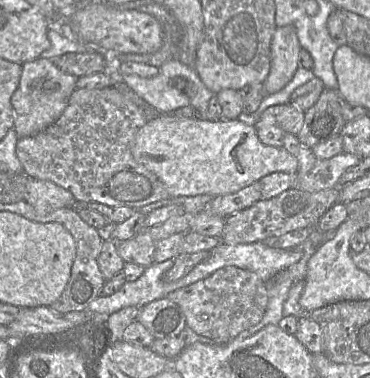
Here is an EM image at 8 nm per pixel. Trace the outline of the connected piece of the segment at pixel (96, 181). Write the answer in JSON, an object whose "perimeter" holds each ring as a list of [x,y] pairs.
{"perimeter":[[[106,87],[103,89],[76,88],[69,99],[68,105],[57,121],[35,135],[18,139],[16,144],[16,155],[24,169],[24,173],[28,177],[53,182],[69,191],[74,196],[75,200],[81,204],[97,202],[113,207],[129,207],[138,210],[150,203],[170,198],[169,193],[157,176],[146,169],[142,164],[138,163],[132,155],[132,146],[135,136],[147,122],[149,121],[146,120],[141,110],[114,87]]]}

